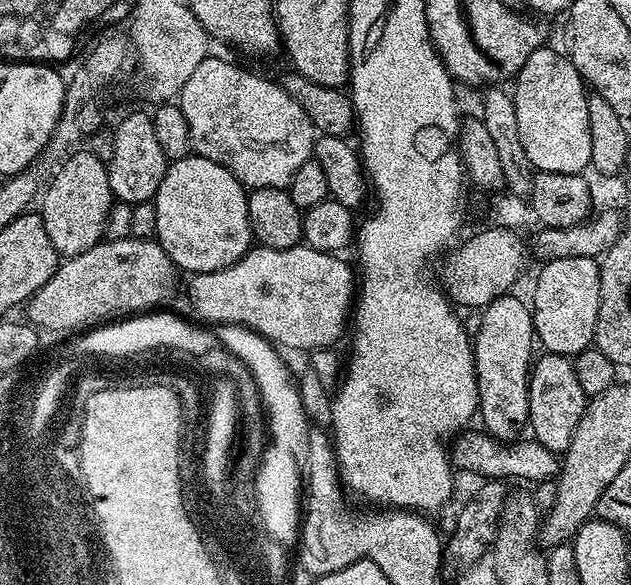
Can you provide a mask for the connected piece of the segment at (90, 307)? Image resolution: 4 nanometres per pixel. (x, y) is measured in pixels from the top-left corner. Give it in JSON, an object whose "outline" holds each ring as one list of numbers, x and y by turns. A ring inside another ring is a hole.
{"outline":[[128,236,111,241,103,239,98,244,88,247,75,257,65,258,59,264,58,270,34,293,38,303,34,305,34,315,29,324,39,330,51,329,54,333,70,333,78,335,83,331,99,328,103,323,113,322,115,319,126,319,131,315,142,315,147,311,157,310,165,301,174,297,178,289,180,270,174,260,162,250,157,240,145,241,139,237]]}

